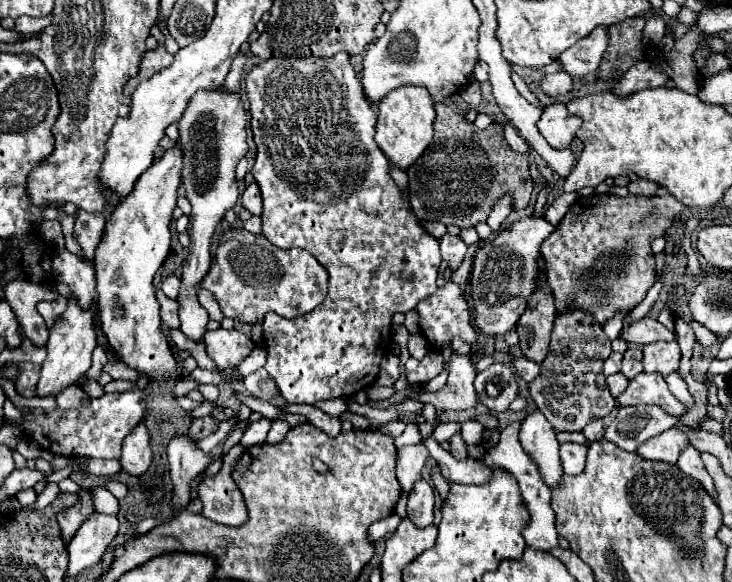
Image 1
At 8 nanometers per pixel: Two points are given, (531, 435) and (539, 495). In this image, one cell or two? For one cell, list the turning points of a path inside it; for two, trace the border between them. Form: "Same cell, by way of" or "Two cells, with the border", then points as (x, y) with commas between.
Two cells, with the border (522, 422), (519, 435), (520, 442), (524, 450), (528, 452), (532, 460), (540, 468), (542, 478), (553, 489)

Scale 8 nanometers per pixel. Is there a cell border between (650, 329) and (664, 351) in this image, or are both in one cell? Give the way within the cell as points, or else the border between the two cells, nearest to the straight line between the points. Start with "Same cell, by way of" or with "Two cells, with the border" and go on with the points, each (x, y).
Two cells, with the border (642, 348), (645, 345), (653, 344), (656, 342), (669, 342), (677, 340)

